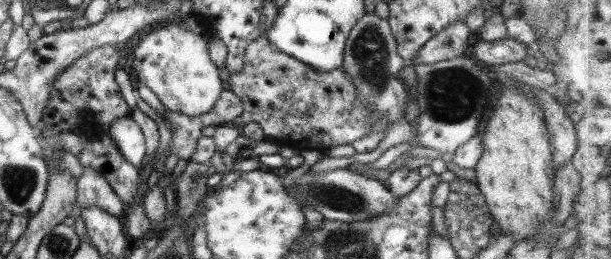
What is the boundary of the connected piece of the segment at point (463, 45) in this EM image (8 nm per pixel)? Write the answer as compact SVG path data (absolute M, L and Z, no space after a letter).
M464 21L453 22L430 38L415 55L420 64L432 64L467 55L468 36L472 33Z

